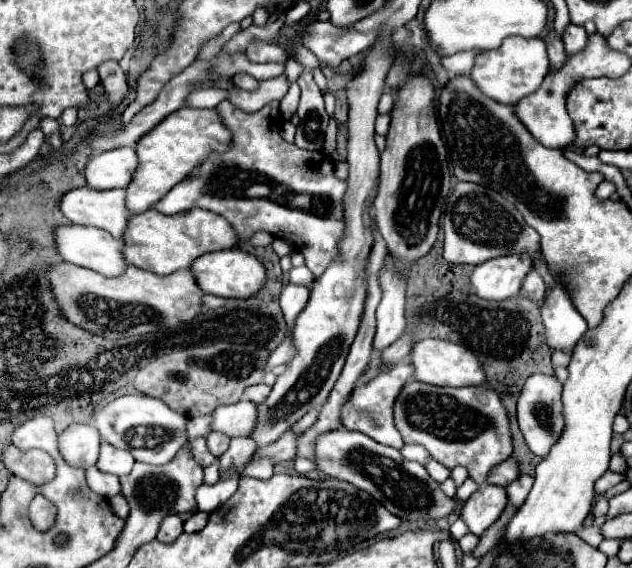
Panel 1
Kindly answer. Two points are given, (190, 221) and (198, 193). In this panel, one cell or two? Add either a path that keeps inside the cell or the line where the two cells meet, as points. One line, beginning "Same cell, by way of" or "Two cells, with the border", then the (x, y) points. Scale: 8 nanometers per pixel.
Two cells, with the border (154, 208), (162, 215), (167, 216), (179, 215), (186, 211), (196, 210), (197, 208), (213, 211), (218, 215), (223, 215), (232, 224), (239, 240)

